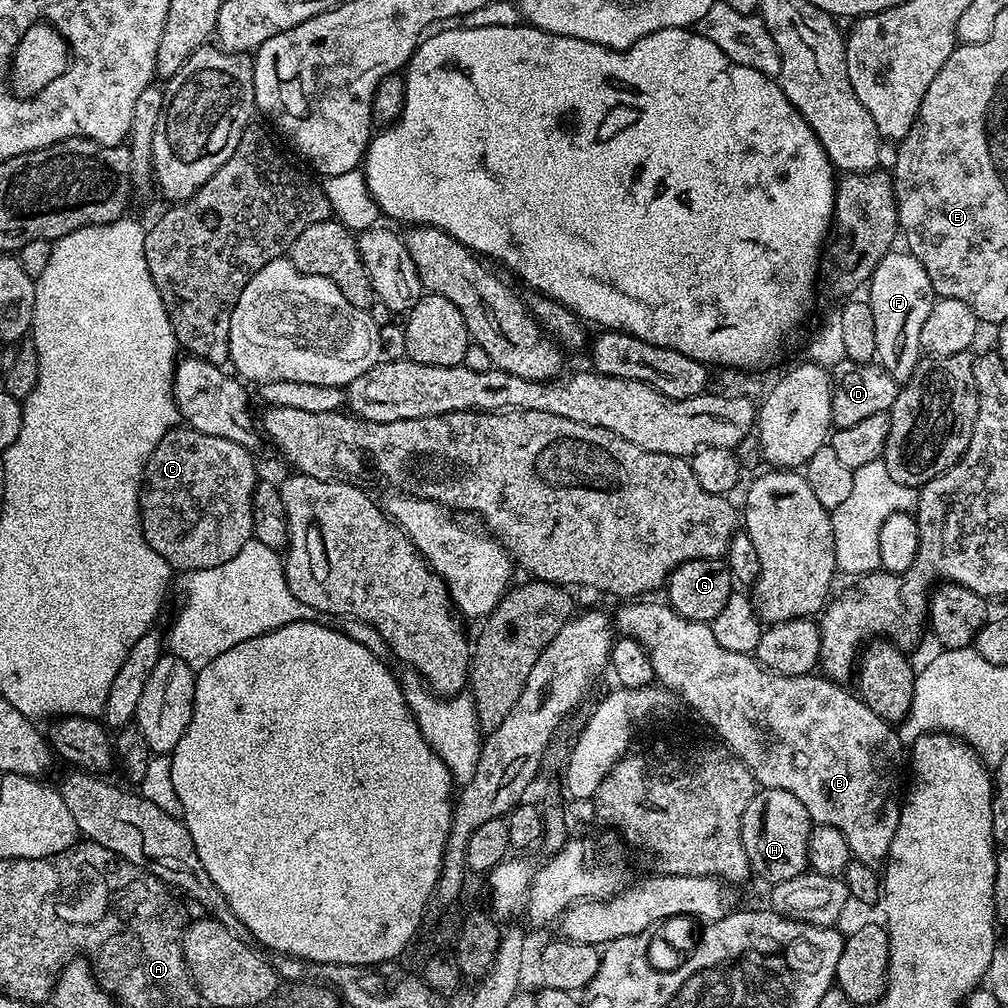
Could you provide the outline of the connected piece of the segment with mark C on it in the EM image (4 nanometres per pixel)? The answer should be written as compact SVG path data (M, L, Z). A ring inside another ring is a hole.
M177 426L163 436L162 442L152 452L148 459L144 471L144 479L140 490L140 525L142 526L143 536L152 550L165 558L166 562L173 571L176 572L196 572L198 569L214 569L215 566L222 566L225 562L230 562L234 554L246 546L246 542L252 539L252 495L258 483L256 476L256 464L252 461L253 453L249 449L238 446L238 442L230 442L230 438L220 438L210 434L204 434L189 426Z

